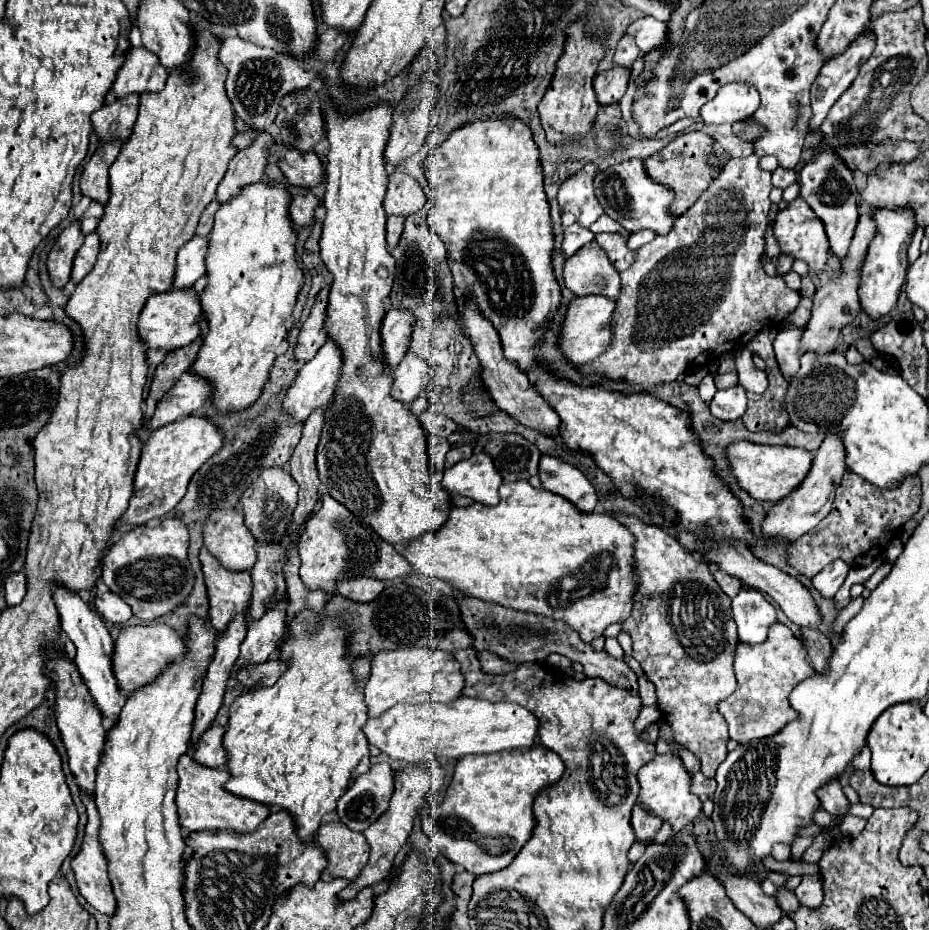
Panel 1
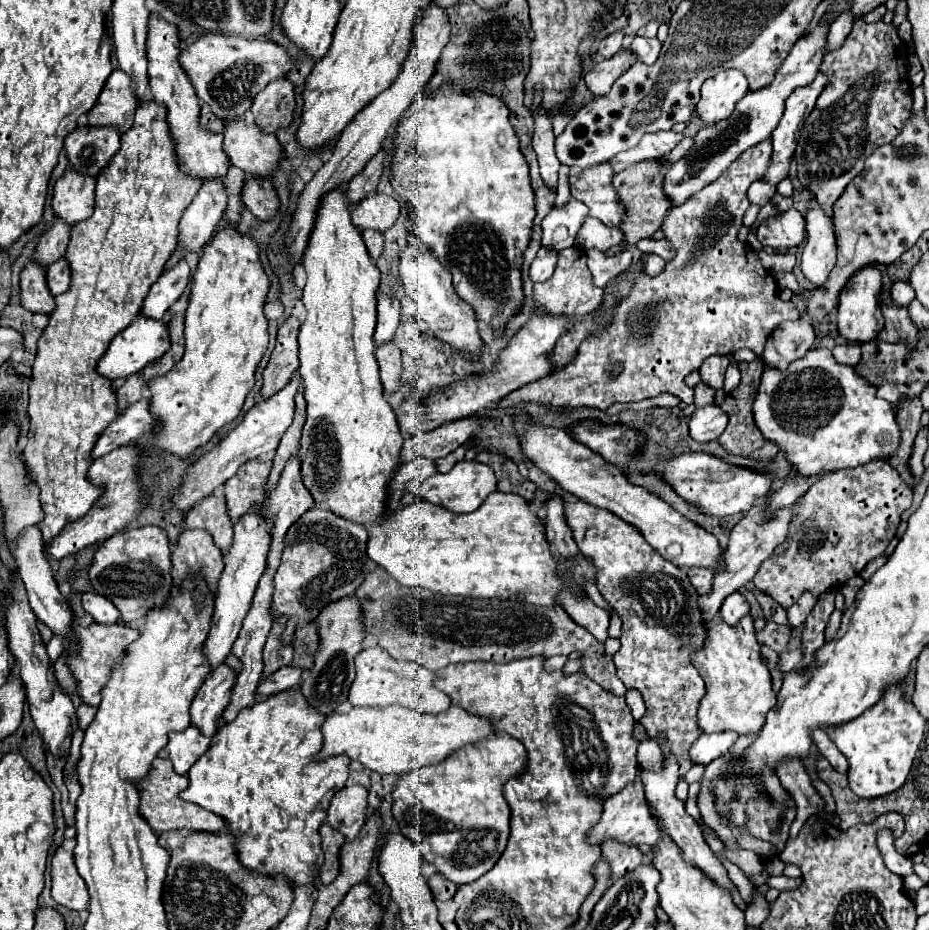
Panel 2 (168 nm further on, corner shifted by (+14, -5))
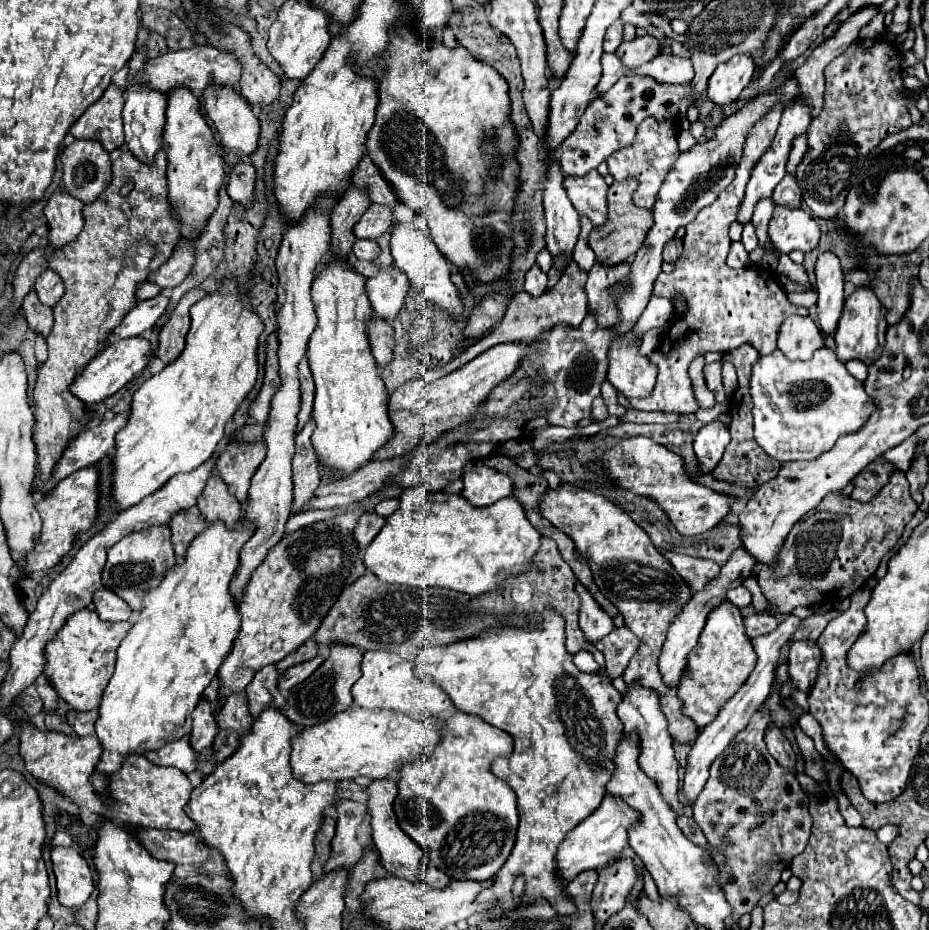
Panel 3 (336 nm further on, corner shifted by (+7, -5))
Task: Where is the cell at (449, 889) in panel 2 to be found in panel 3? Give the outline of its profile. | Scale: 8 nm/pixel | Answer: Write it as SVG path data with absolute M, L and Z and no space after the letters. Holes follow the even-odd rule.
M425 862L425 864L421 866L419 878L421 878L421 882L425 882L427 886L433 886L433 888L445 888L445 886L451 882L451 878L449 878L445 872L437 870L437 868L431 866L429 862Z

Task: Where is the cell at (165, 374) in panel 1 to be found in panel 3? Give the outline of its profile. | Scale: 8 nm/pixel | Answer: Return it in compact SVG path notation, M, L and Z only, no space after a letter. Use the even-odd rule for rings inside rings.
M201 286L197 288L191 288L177 304L177 308L173 310L171 318L165 322L165 326L161 328L159 332L159 346L157 346L157 356L169 364L173 362L181 352L183 352L183 346L185 346L185 336L189 332L189 308L205 298L209 292L205 292Z

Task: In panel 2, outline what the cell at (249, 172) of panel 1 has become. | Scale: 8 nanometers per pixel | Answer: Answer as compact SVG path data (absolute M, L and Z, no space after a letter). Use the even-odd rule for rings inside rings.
M222 178L204 182L192 204L186 208L180 220L178 240L192 252L200 252L202 246L212 238L214 228L222 220L228 206L226 184Z

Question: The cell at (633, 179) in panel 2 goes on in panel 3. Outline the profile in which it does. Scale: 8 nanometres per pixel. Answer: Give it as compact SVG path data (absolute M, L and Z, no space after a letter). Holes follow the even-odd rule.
M623 180L623 182L613 182L613 186L607 192L607 202L609 202L609 214L607 214L607 222L605 226L595 226L589 234L587 244L591 246L591 250L595 252L595 258L599 262L603 262L603 266L615 266L615 264L623 264L629 262L639 246L643 246L643 240L647 236L647 230L653 224L653 214L649 210L639 210L631 196L637 188L637 180Z

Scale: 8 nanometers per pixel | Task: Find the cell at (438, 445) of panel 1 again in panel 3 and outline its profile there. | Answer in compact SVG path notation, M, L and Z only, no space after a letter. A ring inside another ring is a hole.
M363 514L353 530L353 538L355 542L361 546L361 550L365 550L369 546L369 542L375 538L375 534L381 530L381 526L385 524L385 518L377 516L377 514Z

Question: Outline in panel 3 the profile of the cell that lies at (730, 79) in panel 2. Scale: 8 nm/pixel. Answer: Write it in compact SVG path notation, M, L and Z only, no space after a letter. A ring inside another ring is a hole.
M747 54L733 56L729 62L715 68L709 78L707 94L717 106L729 106L737 100L755 72L755 62Z

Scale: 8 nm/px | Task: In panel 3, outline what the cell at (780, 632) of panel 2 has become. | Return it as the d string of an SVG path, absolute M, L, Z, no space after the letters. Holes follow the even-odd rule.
M749 614L745 616L745 634L749 634L749 638L753 636L761 636L761 634L769 634L777 628L777 618L773 614Z

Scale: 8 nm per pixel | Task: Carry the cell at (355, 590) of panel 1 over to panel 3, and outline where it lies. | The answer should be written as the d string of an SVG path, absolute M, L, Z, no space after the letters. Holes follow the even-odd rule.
M333 644L329 658L319 666L319 670L315 674L311 674L305 682L293 686L293 690L287 692L285 716L289 720L293 720L293 724L299 724L299 726L315 726L315 724L321 724L321 722L333 718L333 714L339 714L339 712L345 712L347 708L351 708L353 706L351 686L361 676L361 670L359 670L361 654L363 652L359 648Z

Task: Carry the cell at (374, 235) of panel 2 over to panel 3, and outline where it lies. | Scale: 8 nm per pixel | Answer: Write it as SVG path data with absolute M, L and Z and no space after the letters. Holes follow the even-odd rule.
M355 240L353 254L357 260L375 260L379 256L379 246L373 240Z

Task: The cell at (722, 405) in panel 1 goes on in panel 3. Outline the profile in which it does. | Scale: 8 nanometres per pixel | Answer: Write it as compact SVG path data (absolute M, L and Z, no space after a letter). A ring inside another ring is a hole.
M711 422L703 426L693 442L693 452L697 458L699 474L711 474L729 444L729 428L721 422Z

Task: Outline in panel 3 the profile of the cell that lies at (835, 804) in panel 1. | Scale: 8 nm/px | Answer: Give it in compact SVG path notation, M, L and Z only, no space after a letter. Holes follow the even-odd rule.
M769 724L767 734L765 734L765 744L767 744L769 754L771 754L781 766L785 766L785 768L789 768L789 770L795 768L793 748L791 748L789 740L781 734L781 730L779 730L775 724Z

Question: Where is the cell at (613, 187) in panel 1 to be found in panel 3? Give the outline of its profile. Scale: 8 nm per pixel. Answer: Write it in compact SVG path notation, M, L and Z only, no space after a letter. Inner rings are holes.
M591 170L585 176L567 176L565 192L573 202L575 210L589 218L593 226L605 224L607 218L607 190L603 176L597 170Z

